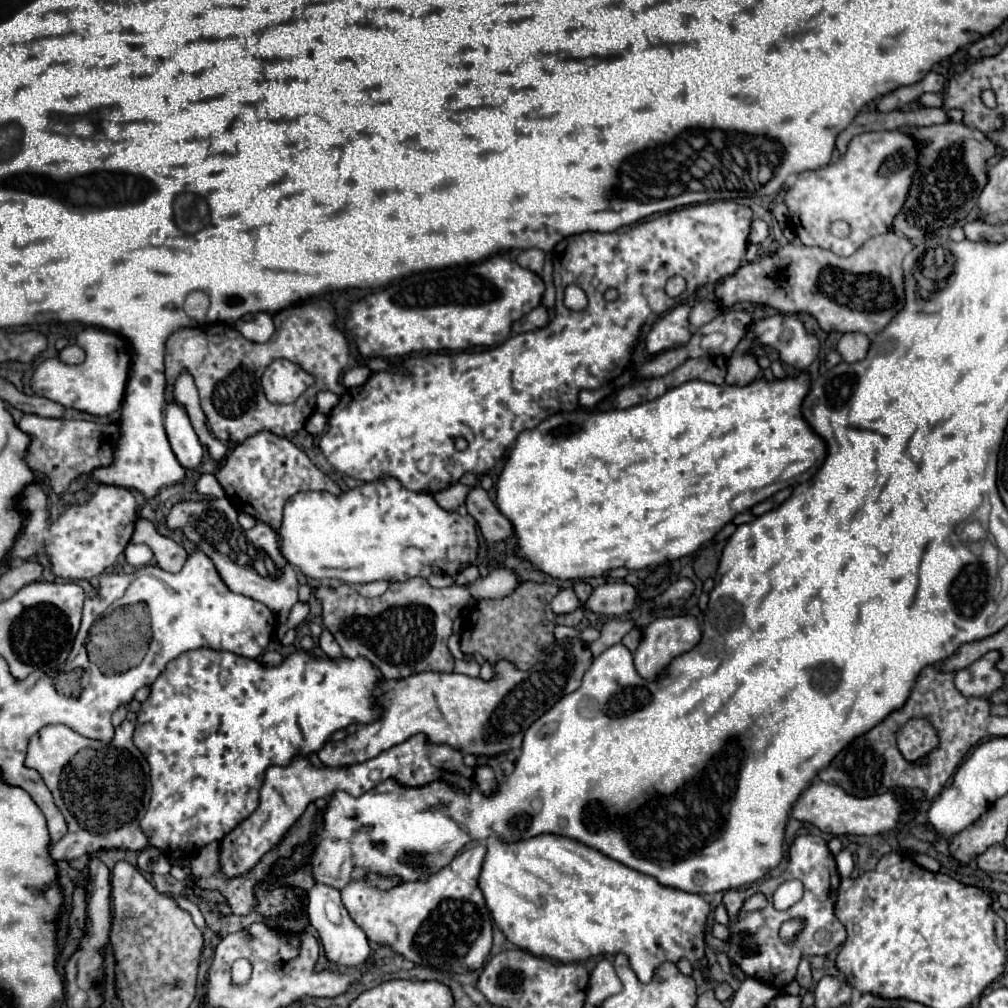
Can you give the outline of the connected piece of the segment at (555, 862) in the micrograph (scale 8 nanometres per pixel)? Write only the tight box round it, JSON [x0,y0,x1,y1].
[479,834,711,984]

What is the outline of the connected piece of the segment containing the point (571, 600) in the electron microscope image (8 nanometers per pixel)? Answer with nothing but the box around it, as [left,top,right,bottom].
[551,588,579,614]

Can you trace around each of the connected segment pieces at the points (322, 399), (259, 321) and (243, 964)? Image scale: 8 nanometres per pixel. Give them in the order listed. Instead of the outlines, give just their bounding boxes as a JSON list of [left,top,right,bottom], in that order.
[[317,392,339,414],[235,312,275,342],[231,960,251,986]]

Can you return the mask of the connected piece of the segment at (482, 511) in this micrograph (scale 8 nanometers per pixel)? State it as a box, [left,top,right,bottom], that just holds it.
[465,486,515,544]

